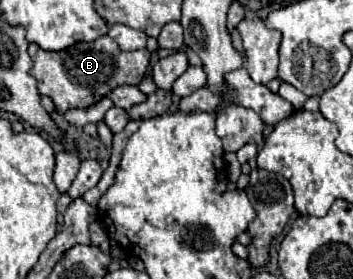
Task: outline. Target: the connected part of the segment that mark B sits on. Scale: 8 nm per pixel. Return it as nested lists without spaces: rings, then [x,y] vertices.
[[[102,36],[94,42],[80,42],[62,52],[46,52],[36,44],[30,44],[28,52],[34,60],[34,68],[30,74],[38,80],[40,94],[50,96],[56,112],[60,114],[70,108],[88,108],[100,102],[120,84],[138,84],[144,78],[150,62],[150,52],[146,48],[122,52],[110,36]]]

